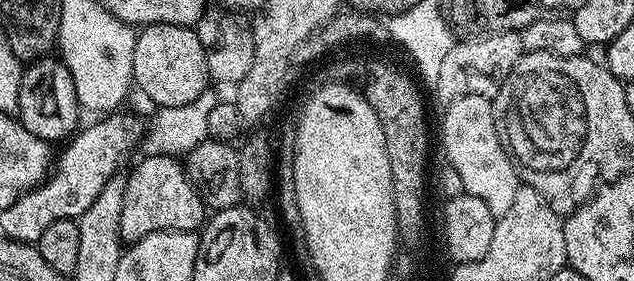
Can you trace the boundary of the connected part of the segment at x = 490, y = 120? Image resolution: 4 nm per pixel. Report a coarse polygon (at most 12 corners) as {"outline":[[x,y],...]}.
{"outline":[[448,103],[444,161],[499,219],[519,185],[493,103]]}

